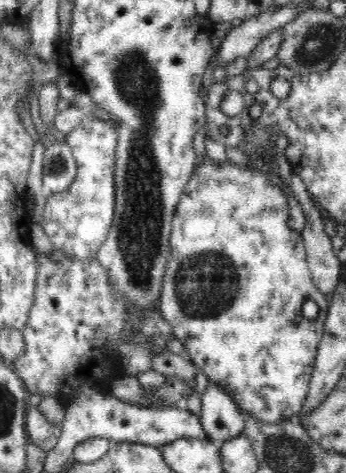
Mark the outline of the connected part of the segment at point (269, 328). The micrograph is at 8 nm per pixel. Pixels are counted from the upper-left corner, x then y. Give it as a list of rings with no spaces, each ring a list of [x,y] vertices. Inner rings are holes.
[[[205,156],[200,163],[195,164],[191,180],[185,184],[183,196],[175,208],[175,214],[173,214],[170,255],[164,272],[164,283],[159,302],[161,316],[173,326],[174,336],[183,343],[187,358],[203,371],[210,382],[224,388],[233,397],[237,408],[246,417],[253,417],[255,421],[269,424],[296,419],[300,414],[304,400],[308,395],[317,348],[323,336],[325,318],[327,318],[327,310],[329,310],[325,294],[314,285],[310,269],[306,263],[306,250],[302,235],[289,228],[289,216],[287,195],[274,174],[262,172],[252,168],[252,166],[247,168],[234,163],[231,164],[228,160],[223,164],[215,164],[208,156]],[[305,300],[313,300],[318,304],[319,312],[314,320],[309,320],[303,316],[301,308],[303,308]]]

